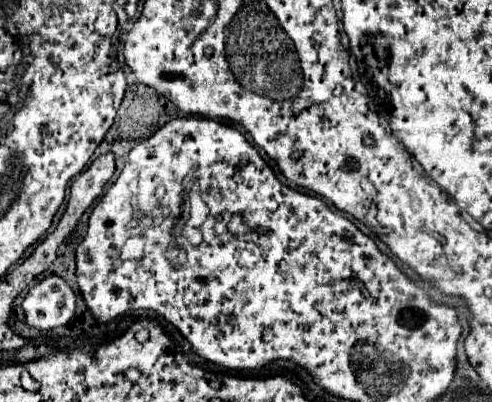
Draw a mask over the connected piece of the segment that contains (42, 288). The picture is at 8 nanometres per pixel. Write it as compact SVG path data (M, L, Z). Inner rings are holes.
M48 276L26 294L22 302L24 322L36 330L66 326L74 316L76 298L72 288L58 276Z

